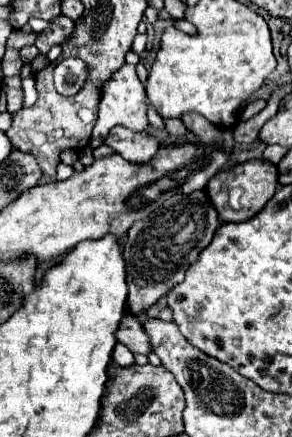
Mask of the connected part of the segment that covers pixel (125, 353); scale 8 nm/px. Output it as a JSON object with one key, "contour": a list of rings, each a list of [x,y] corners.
{"contour":[[[116,343],[114,353],[112,353],[112,365],[118,365],[118,367],[130,367],[130,365],[134,365],[134,353],[126,345]]]}

